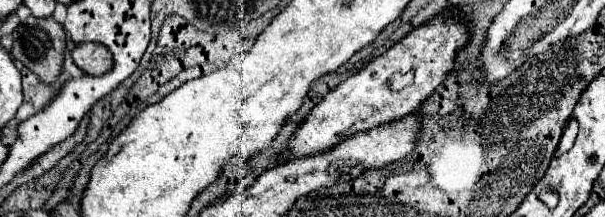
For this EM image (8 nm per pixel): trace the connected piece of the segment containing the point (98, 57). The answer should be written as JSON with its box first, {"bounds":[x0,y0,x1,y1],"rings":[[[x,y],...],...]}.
{"bounds":[71,43,111,75],"rings":[[[77,43],[73,49],[71,49],[71,57],[73,57],[73,63],[89,73],[89,75],[103,75],[111,69],[111,51],[99,43]]]}

